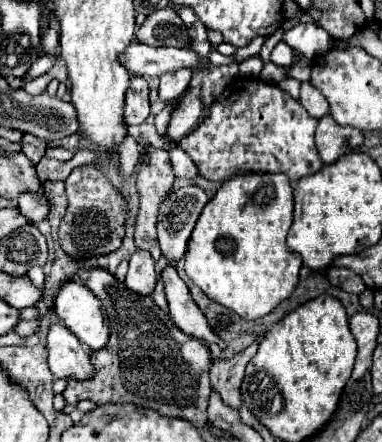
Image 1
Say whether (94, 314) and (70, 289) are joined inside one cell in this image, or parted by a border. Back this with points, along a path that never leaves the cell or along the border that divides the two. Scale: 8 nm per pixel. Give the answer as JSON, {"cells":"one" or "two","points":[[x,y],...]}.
{"cells":"one","points":[[82,300]]}

